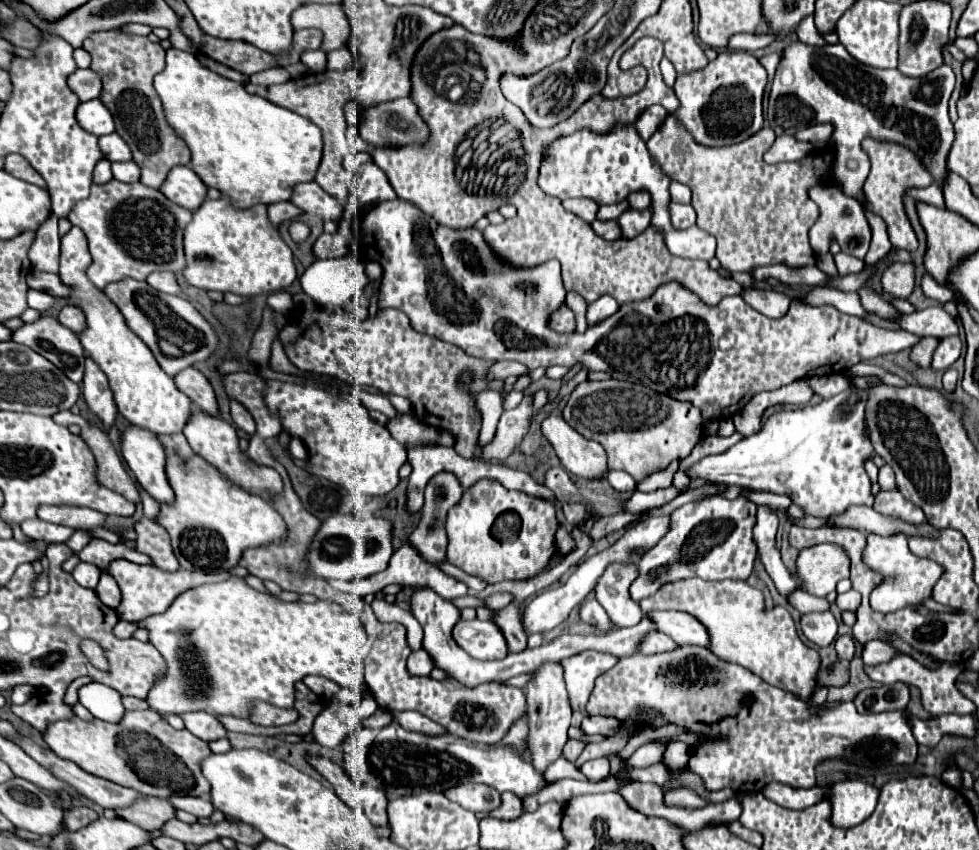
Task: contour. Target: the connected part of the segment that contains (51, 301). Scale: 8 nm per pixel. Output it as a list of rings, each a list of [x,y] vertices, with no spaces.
[[[28,290],[28,306],[34,308],[34,310],[38,310],[38,312],[44,312],[44,310],[52,308],[60,300],[62,298],[52,296],[48,292],[42,292],[42,290]]]

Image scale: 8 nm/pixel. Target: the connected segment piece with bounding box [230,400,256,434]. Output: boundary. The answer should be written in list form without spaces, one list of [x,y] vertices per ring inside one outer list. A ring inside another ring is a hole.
[[[230,400],[230,412],[232,412],[232,418],[234,422],[248,434],[254,434],[256,430],[256,424],[254,424],[254,418],[248,414],[248,410],[244,406],[240,406],[240,402],[236,400]]]

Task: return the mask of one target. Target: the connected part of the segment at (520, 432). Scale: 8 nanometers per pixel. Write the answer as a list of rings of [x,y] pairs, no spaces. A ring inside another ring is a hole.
[[[524,396],[522,404],[516,410],[504,412],[500,422],[498,422],[498,430],[494,440],[484,448],[482,458],[496,458],[496,460],[504,460],[506,456],[512,454],[514,448],[520,446],[522,438],[528,432],[530,426],[530,416],[532,416],[532,408],[530,408],[532,396]]]

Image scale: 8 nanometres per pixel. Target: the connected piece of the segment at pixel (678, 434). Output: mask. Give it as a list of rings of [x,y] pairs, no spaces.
[[[620,380],[580,382],[564,406],[564,420],[584,438],[604,446],[610,470],[624,470],[636,482],[674,460],[684,460],[700,442],[704,426],[700,410],[690,402],[646,392],[636,384]]]

